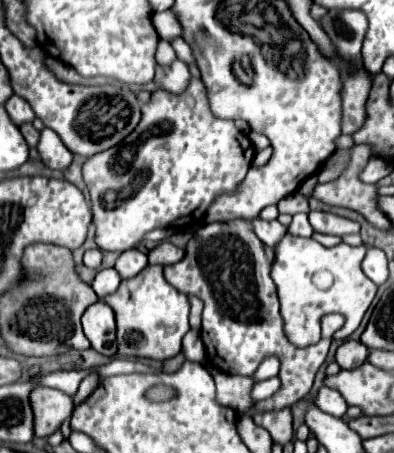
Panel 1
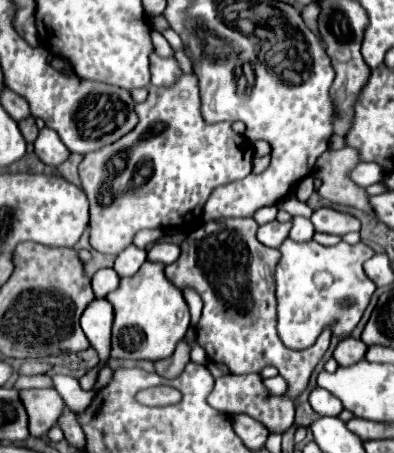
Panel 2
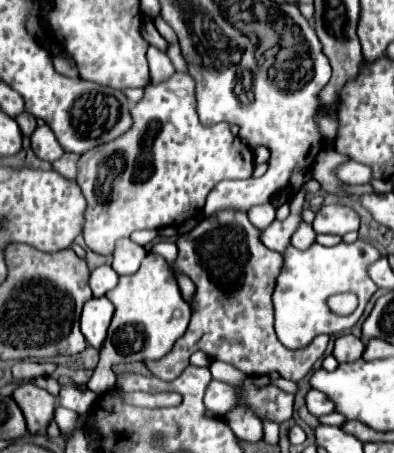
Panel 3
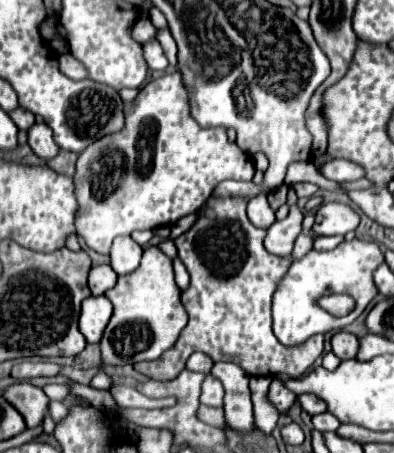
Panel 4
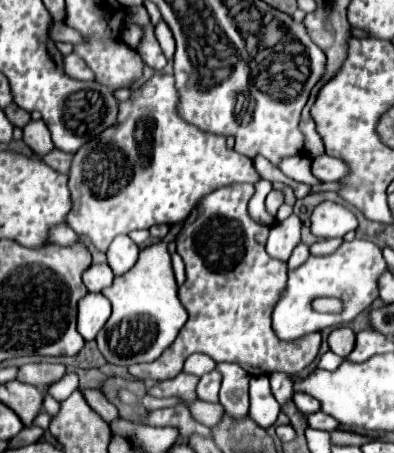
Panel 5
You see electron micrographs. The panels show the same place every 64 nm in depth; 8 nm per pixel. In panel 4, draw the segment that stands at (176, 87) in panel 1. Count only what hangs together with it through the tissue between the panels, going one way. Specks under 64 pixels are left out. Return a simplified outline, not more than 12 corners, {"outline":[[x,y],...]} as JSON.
{"outline":[[158,42],[144,44],[152,72],[168,68],[162,46]]}

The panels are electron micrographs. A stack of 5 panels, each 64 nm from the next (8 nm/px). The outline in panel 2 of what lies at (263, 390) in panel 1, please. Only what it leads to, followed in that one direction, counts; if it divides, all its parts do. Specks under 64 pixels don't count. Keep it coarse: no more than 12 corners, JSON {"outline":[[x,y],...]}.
{"outline":[[282,376],[264,380],[270,396],[282,396],[286,384]]}

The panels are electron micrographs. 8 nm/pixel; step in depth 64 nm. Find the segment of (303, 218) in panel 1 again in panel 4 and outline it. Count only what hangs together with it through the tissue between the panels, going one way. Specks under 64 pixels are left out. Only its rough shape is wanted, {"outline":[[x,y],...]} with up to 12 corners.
{"outline":[[300,232],[294,242],[294,258],[312,250],[314,238]]}

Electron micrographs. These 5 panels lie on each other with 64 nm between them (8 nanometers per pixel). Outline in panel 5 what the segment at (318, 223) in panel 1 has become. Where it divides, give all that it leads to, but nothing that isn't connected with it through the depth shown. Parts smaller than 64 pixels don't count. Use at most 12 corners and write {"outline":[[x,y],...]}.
{"outline":[[322,202],[312,212],[312,234],[344,236],[358,228],[342,204]]}

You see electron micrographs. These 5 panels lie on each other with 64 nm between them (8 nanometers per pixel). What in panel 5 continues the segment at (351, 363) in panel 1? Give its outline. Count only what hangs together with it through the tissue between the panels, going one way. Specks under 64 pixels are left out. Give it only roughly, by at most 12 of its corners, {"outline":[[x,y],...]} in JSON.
{"outline":[[336,328],[328,336],[334,354],[346,358],[356,346],[350,328]]}

